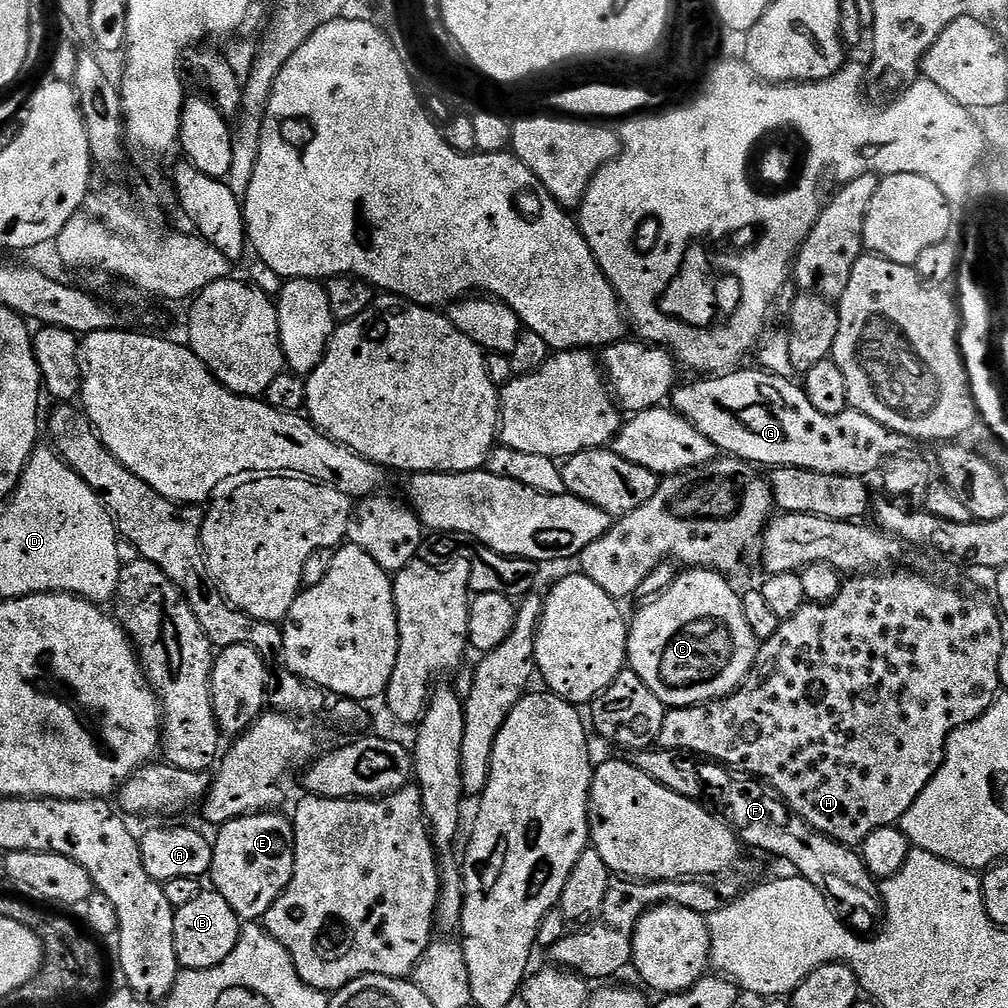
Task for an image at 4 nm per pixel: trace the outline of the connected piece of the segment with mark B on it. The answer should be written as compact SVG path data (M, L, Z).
M201 890L198 898L176 909L174 918L174 950L181 969L206 970L230 958L230 950L238 946L242 922L230 910L226 898L214 890Z

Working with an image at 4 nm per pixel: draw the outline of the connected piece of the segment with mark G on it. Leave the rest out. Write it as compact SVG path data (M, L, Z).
M751 367L712 374L707 378L692 378L696 380L689 384L681 383L670 397L675 412L706 434L706 438L710 438L721 453L757 466L768 464L769 469L805 468L822 474L868 478L875 468L880 470L885 467L886 458L903 456L909 451L908 437L891 432L882 426L882 422L874 422L874 418L866 418L866 414L851 410L845 410L842 414L822 414L822 410L811 404L803 387L795 379L787 380L759 367Z

